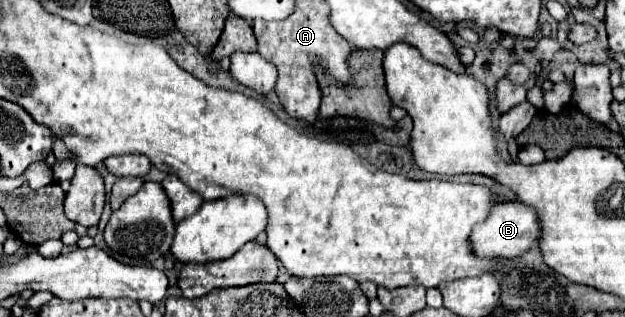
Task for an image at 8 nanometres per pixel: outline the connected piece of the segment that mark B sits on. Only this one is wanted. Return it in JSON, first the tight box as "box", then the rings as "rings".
{"box":[469,203,539,259],"rings":[[[497,203],[493,205],[489,217],[473,227],[473,233],[469,237],[471,249],[481,259],[513,259],[521,253],[527,253],[531,245],[539,241],[539,219],[537,211],[525,203]]]}

